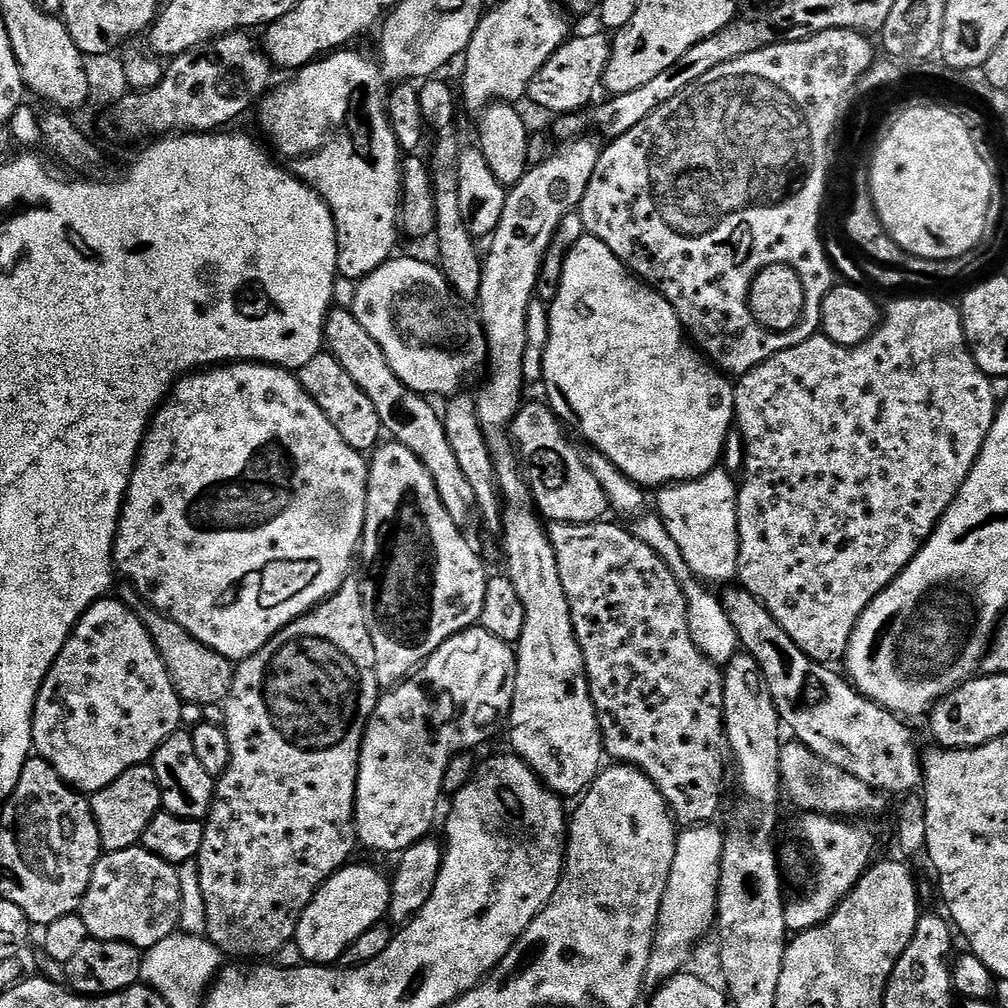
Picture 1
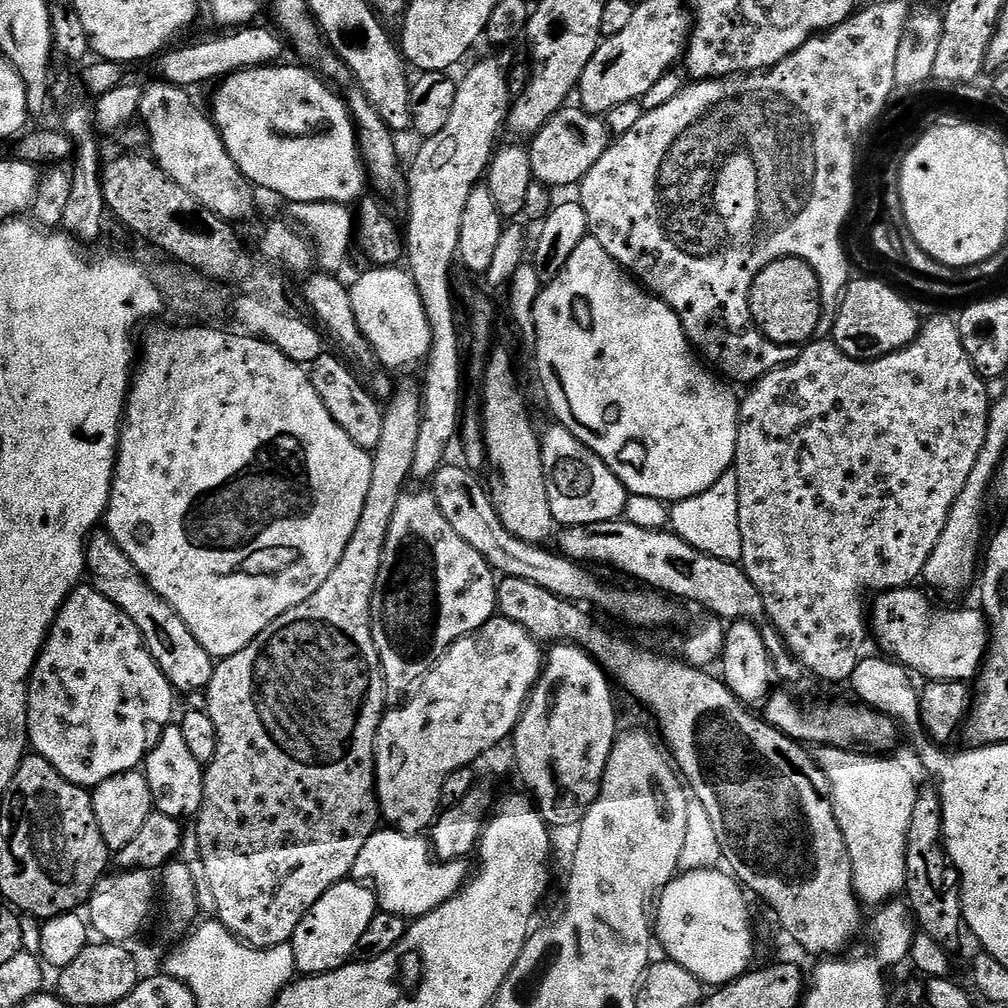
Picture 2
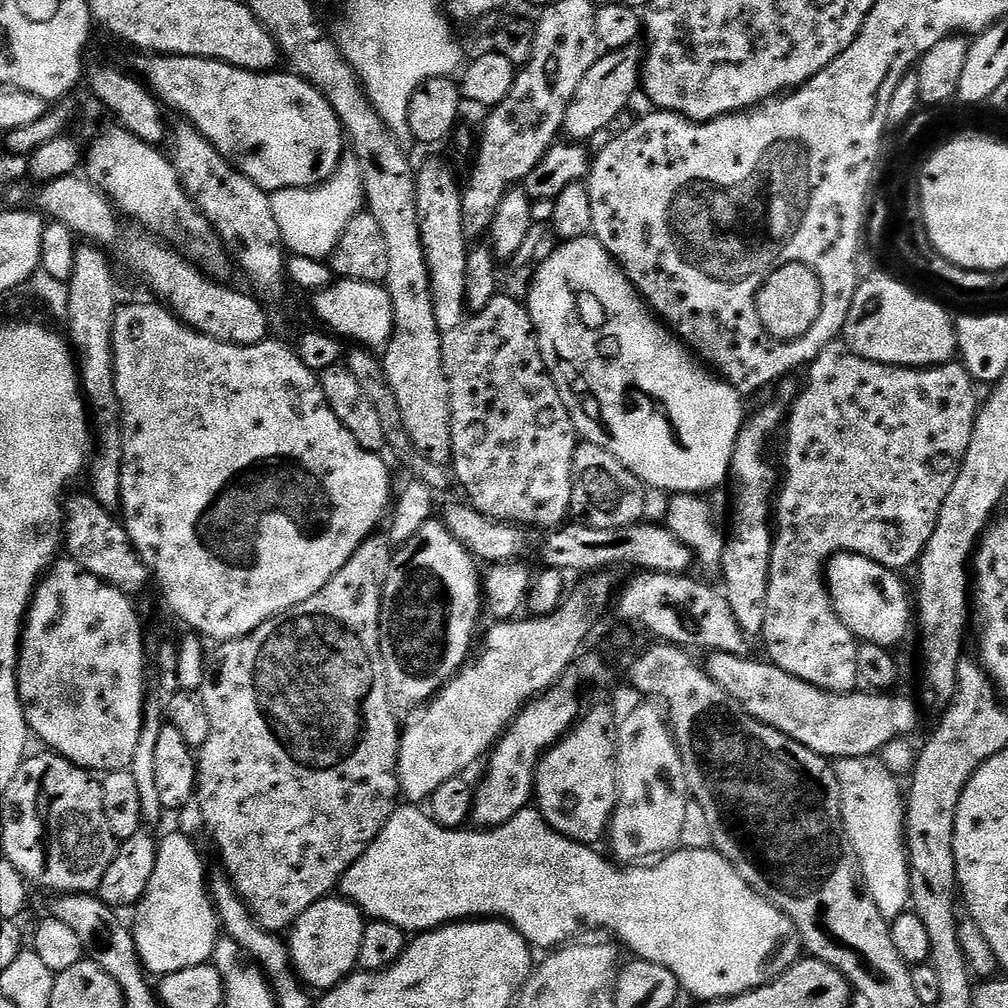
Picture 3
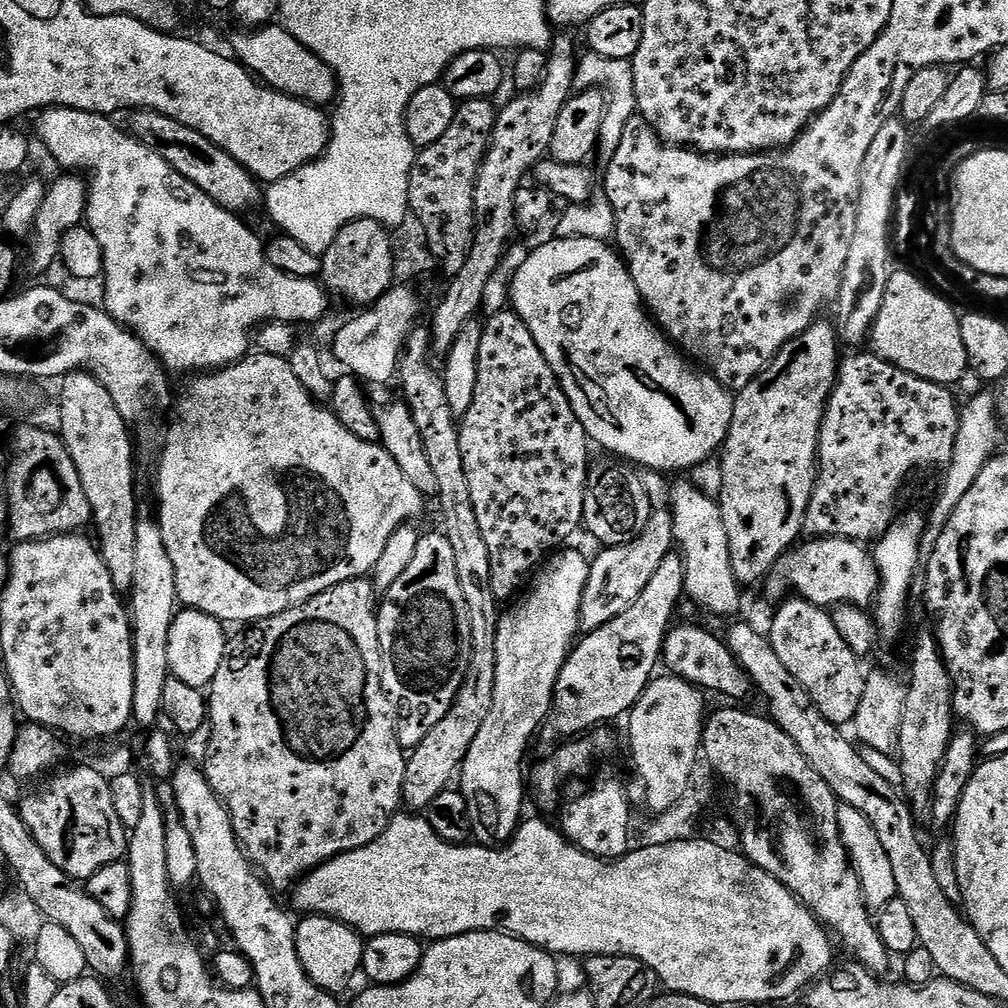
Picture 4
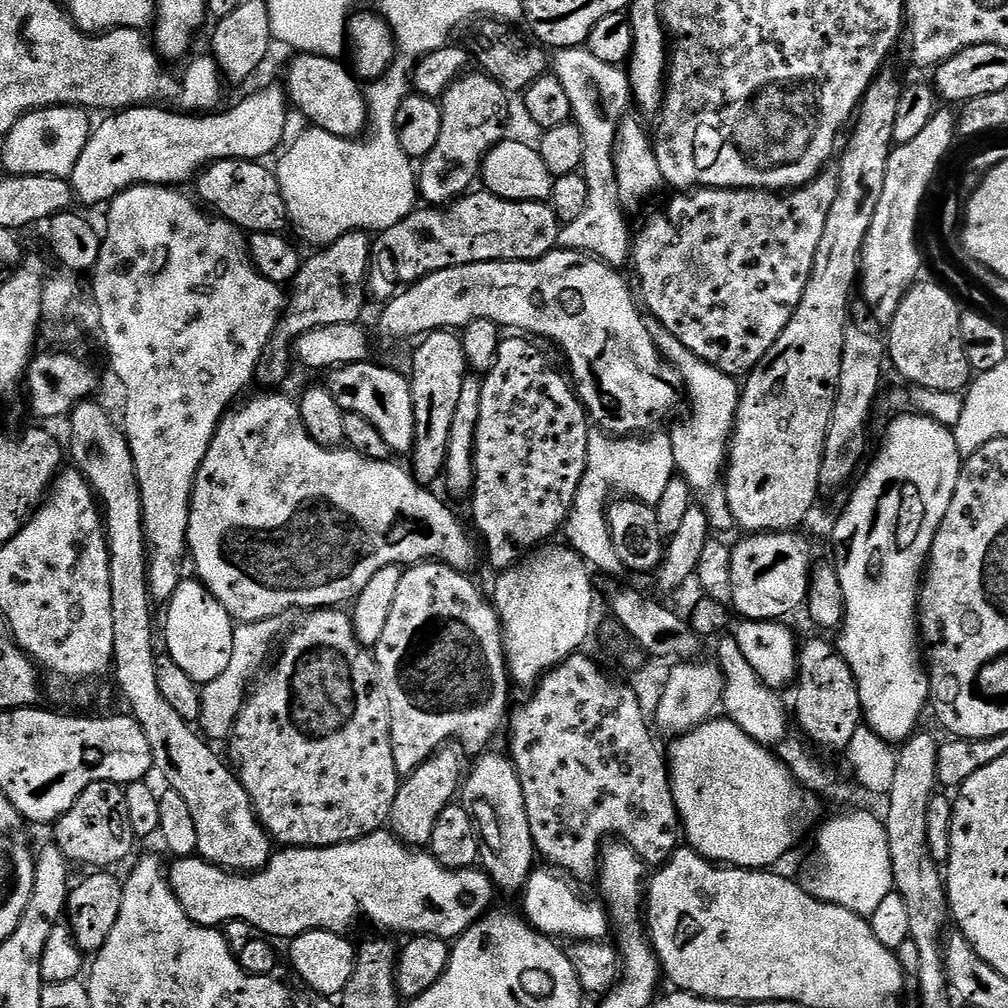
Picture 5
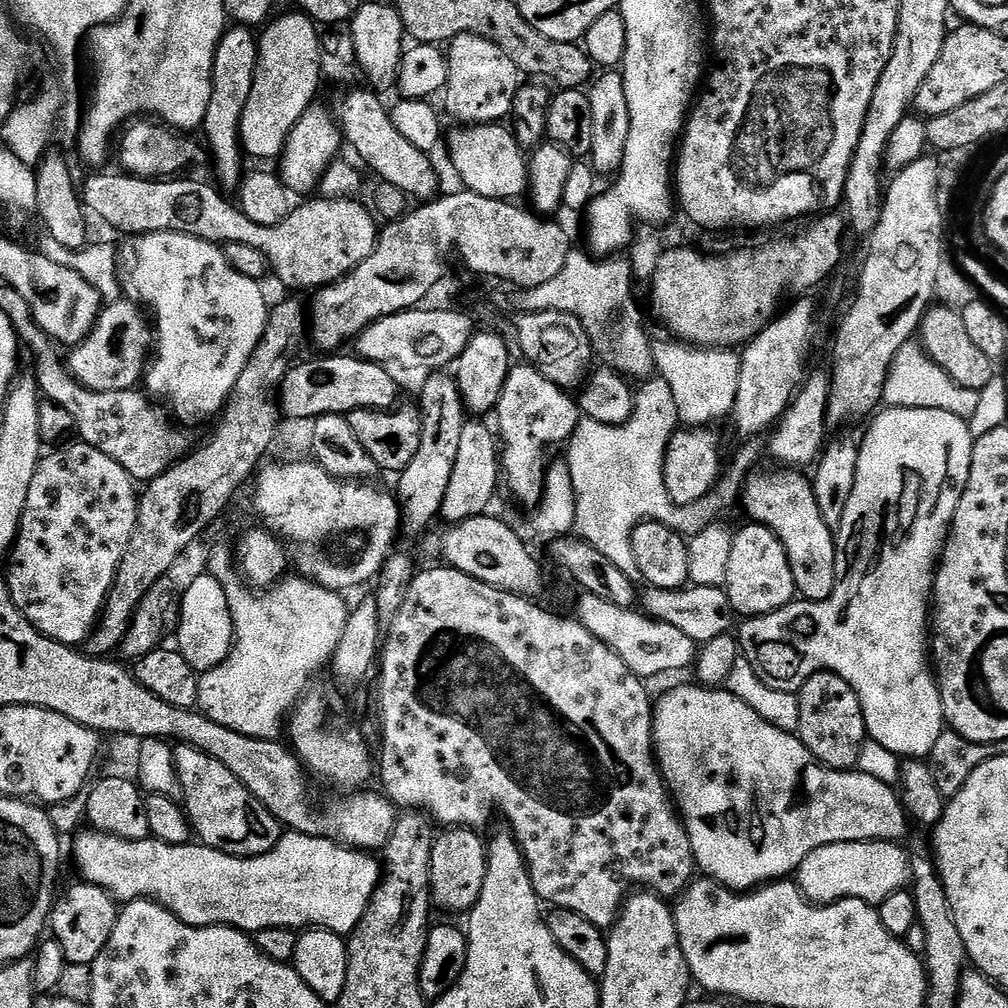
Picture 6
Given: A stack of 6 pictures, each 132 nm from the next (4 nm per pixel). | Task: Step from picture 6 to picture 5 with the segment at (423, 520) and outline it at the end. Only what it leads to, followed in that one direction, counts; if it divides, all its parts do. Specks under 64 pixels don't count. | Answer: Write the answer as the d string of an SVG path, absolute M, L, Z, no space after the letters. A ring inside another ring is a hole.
M459 331L430 332L417 344L420 345L412 356L412 372L410 371L416 423L414 446L410 453L410 471L418 483L432 486L444 474L450 430L454 426L458 398L462 395L462 382L470 375L470 369L464 349L464 337Z

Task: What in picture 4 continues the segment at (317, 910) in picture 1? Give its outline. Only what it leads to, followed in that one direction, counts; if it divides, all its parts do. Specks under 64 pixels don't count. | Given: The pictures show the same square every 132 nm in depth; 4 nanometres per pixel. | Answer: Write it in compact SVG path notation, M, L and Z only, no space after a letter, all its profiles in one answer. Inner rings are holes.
M308 914L296 926L296 945L302 970L317 986L333 994L340 994L340 991L355 976L358 976L361 971L360 963L364 957L365 943L365 937L361 936L356 929L329 916Z

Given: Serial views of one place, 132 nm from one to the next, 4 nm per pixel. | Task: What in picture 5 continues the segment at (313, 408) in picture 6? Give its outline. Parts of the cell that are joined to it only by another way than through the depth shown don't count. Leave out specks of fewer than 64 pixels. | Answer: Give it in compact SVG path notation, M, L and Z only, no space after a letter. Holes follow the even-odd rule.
M373 362L346 364L327 373L326 386L336 396L345 412L353 412L366 418L382 434L388 448L393 452L411 453L414 446L416 423L414 422L414 402L409 377L392 368L383 368Z

